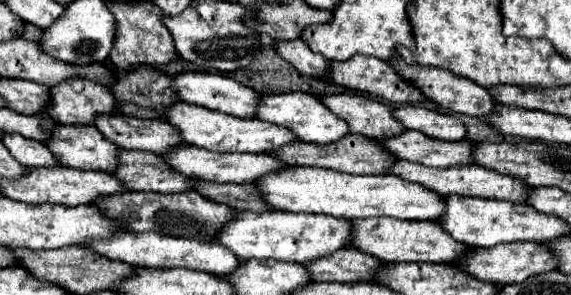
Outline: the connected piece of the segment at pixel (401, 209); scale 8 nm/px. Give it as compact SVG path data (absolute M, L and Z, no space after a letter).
M294 166L282 174L268 174L258 180L270 206L288 212L310 212L330 214L336 218L370 218L370 216L392 216L402 220L440 220L446 212L446 198L418 186L418 182L406 182L404 178L386 176L352 176L330 168L304 168Z

